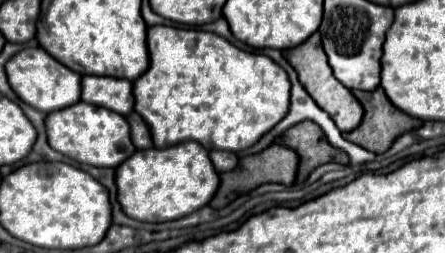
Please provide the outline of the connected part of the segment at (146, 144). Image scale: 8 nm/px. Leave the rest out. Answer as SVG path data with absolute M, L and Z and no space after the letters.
M133 112L129 116L125 116L129 126L131 126L131 134L133 134L133 144L139 148L139 150L145 150L145 148L153 148L153 140L151 140L151 132L149 132L149 126L145 124L145 120Z

